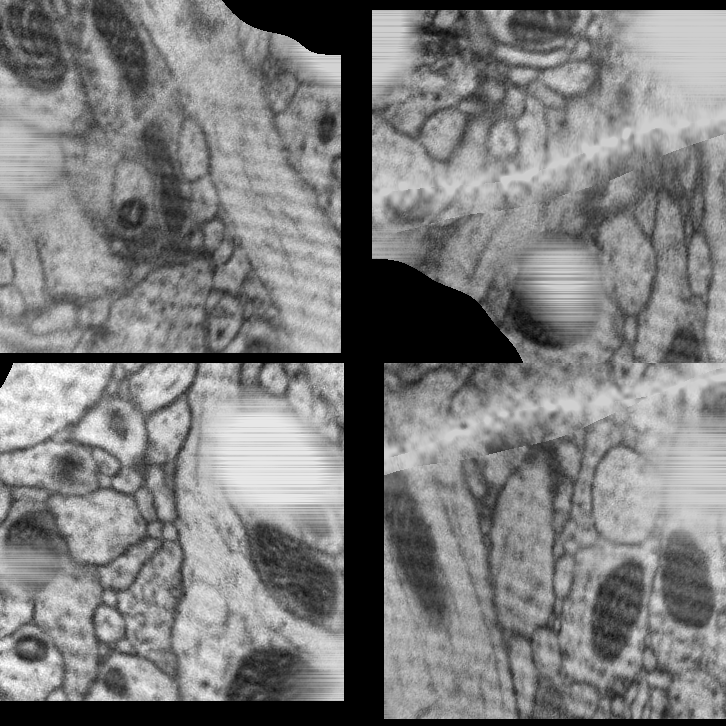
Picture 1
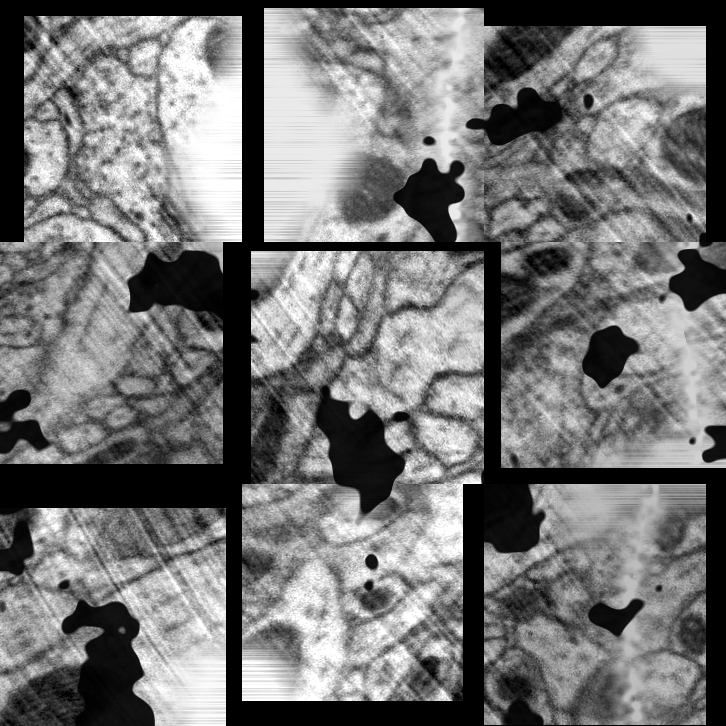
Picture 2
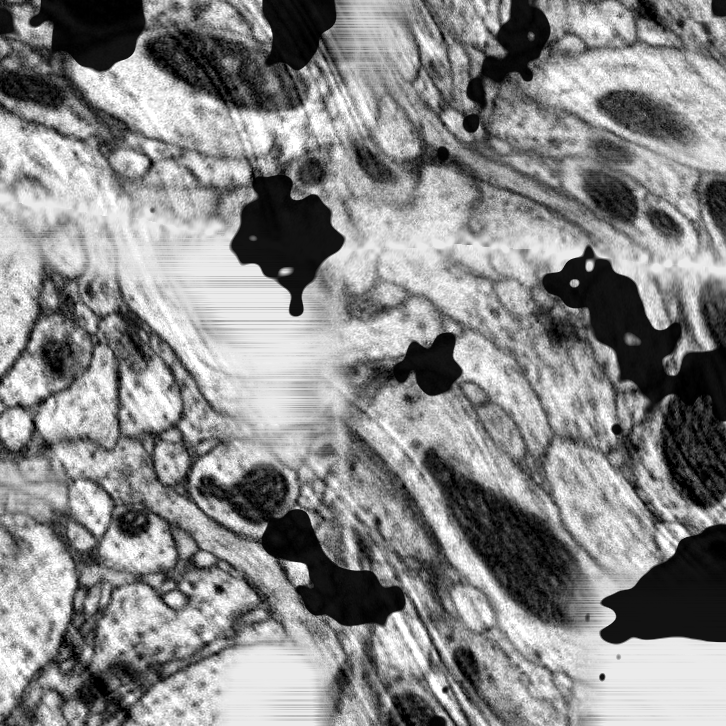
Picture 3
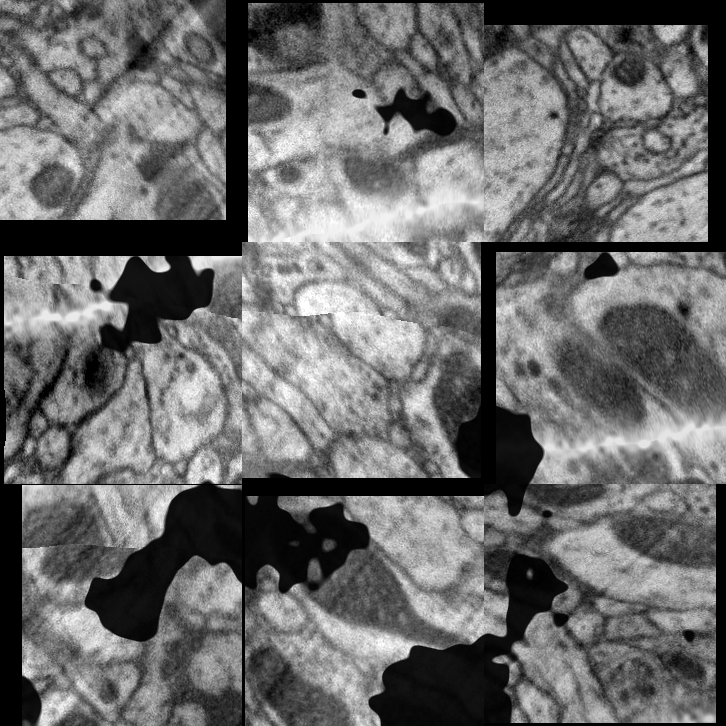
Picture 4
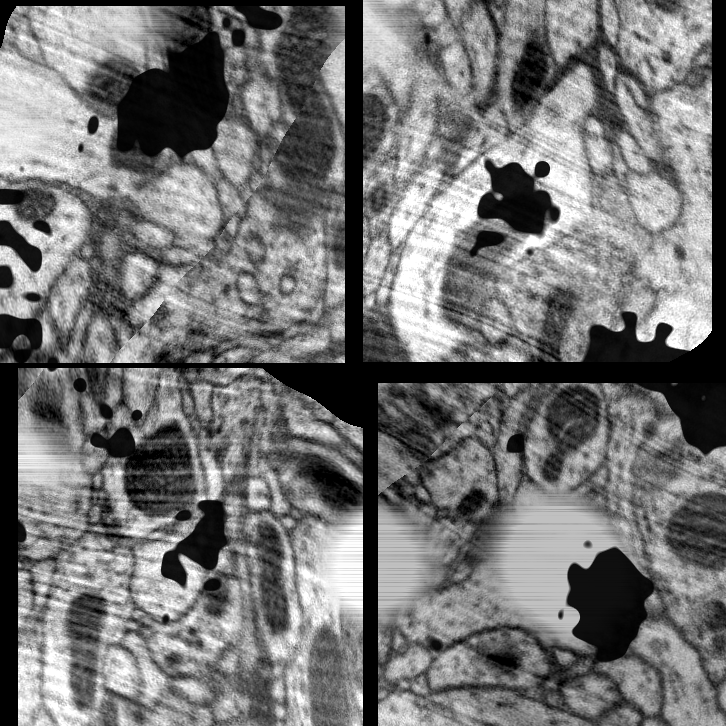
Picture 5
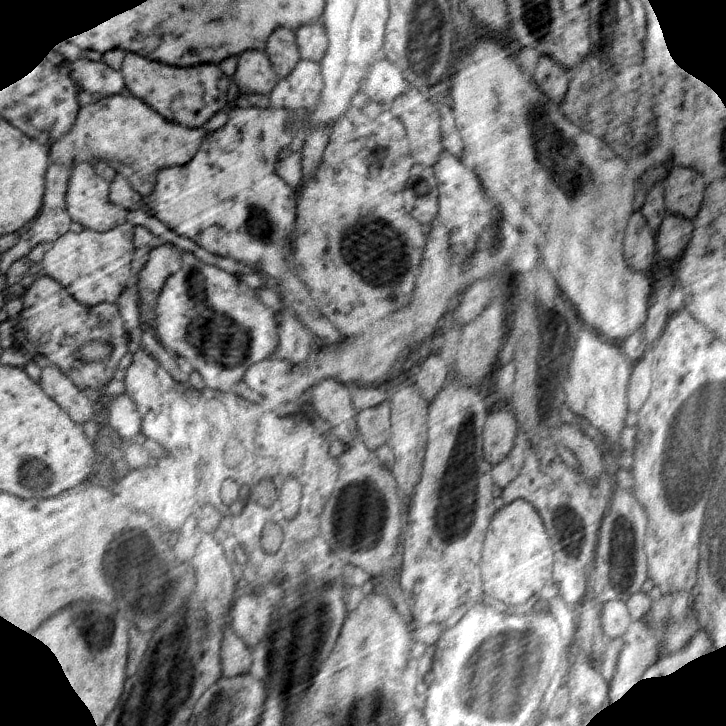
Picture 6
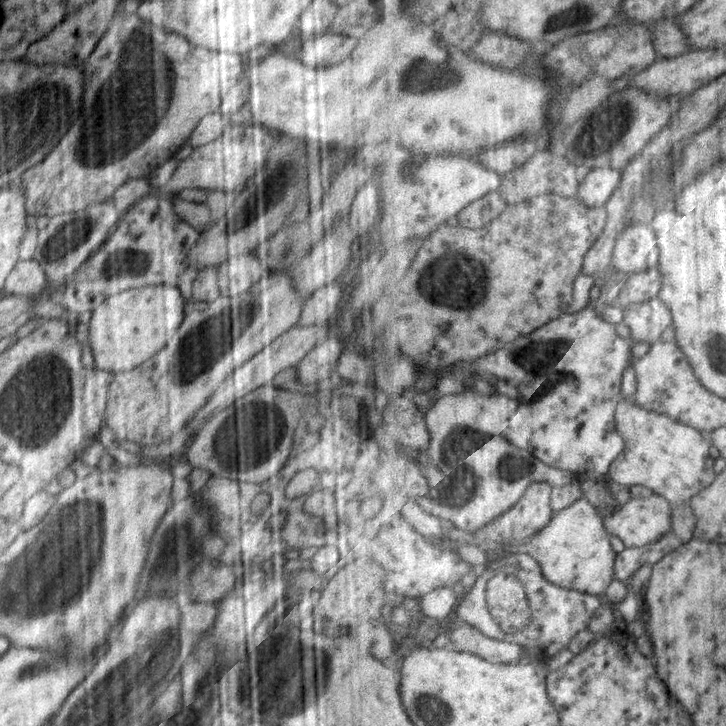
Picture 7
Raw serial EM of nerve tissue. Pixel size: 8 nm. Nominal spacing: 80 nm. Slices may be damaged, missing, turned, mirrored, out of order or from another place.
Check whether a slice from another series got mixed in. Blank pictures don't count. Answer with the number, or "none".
none

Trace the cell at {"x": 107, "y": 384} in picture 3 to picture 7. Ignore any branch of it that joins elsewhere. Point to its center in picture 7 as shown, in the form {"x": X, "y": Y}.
{"x": 670, "y": 459}

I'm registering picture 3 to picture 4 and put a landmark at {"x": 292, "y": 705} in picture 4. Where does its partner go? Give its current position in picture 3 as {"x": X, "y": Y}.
{"x": 486, "y": 708}

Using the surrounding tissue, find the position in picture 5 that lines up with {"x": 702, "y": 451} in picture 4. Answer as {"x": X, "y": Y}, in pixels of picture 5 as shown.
{"x": 311, "y": 577}

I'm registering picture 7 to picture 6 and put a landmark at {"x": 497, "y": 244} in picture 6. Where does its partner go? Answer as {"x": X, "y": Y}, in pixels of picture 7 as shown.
{"x": 404, "y": 172}

